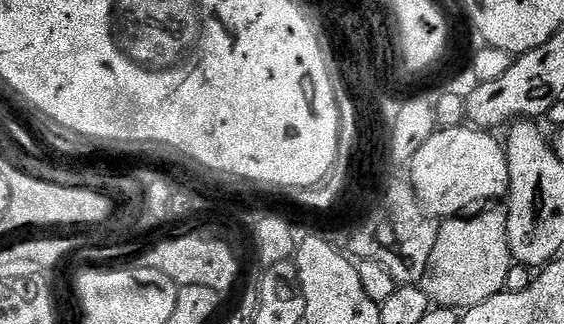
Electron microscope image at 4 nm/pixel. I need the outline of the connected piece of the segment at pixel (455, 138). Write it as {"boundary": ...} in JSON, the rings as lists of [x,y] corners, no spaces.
{"boundary":[[[472,125],[443,127],[435,131],[425,145],[415,154],[411,164],[411,176],[414,193],[421,207],[430,216],[444,221],[460,216],[468,207],[476,203],[485,203],[488,199],[504,200],[509,193],[509,157],[504,146],[492,139],[490,132]]]}

